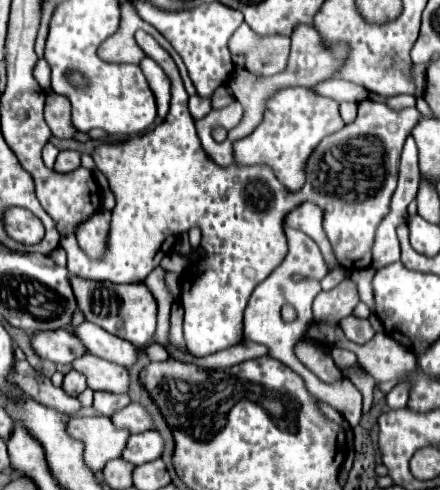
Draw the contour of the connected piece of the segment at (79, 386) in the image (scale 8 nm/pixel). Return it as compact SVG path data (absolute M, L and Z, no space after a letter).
M70 370L70 372L64 376L62 390L68 392L68 396L78 396L84 388L86 388L86 378L84 378L80 372Z

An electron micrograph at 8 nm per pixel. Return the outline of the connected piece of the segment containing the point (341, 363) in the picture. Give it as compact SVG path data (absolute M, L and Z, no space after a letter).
M334 348L332 350L332 358L334 358L334 364L344 370L344 368L350 368L356 364L356 354L352 354L350 350L342 350L342 348Z

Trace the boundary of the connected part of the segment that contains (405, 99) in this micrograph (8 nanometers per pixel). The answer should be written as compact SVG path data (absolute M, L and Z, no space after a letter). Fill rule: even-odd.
M392 96L392 98L386 98L386 106L392 108L392 110L402 110L402 108L408 108L408 106L414 106L414 104L416 104L414 96Z

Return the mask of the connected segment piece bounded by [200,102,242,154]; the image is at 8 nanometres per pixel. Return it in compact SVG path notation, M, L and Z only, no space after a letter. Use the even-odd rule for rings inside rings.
M232 102L220 110L212 110L208 116L200 120L200 140L204 144L204 150L210 154L210 134L216 126L222 126L226 130L232 130L242 118L242 106L238 102Z

